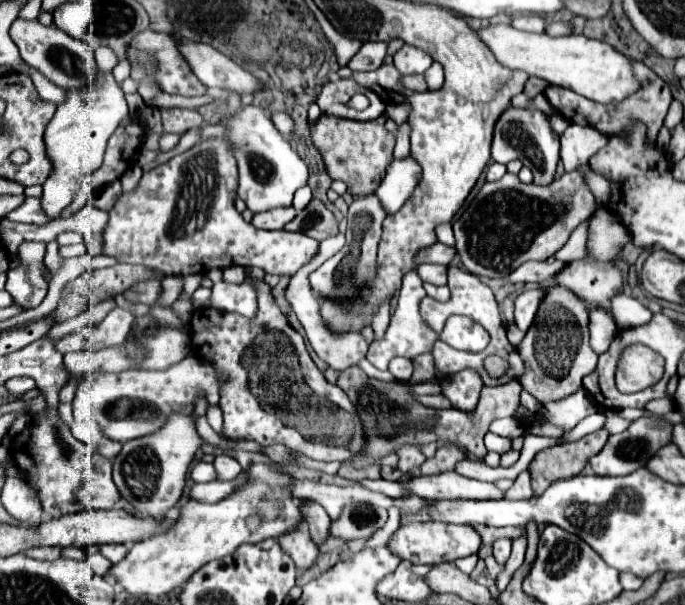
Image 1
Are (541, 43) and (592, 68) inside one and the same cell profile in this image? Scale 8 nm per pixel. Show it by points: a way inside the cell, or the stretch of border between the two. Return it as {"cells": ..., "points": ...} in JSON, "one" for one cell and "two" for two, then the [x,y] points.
{"cells":"one","points":[[567,62]]}

